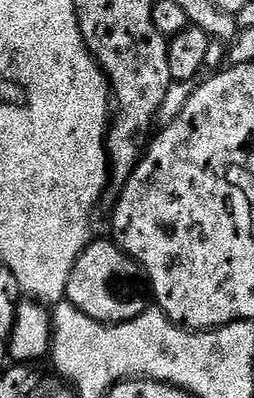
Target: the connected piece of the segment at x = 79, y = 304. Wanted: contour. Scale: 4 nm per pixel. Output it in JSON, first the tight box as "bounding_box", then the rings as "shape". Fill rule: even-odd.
{"bounding_box":[67,240,150,322],"shape":[[[93,240],[78,256],[70,272],[67,301],[99,322],[129,322],[150,309],[150,287],[144,270],[115,241]]]}

